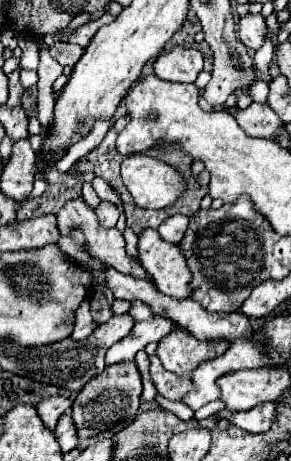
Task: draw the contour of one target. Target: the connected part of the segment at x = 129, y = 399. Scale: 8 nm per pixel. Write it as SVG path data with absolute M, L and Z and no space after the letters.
M124 361L106 367L102 373L98 373L90 383L82 387L82 393L76 395L72 405L72 419L78 429L78 439L88 439L98 433L104 433L118 423L124 423L126 419L134 419L140 407L140 393L142 393L142 381L140 373L134 365L134 361Z

